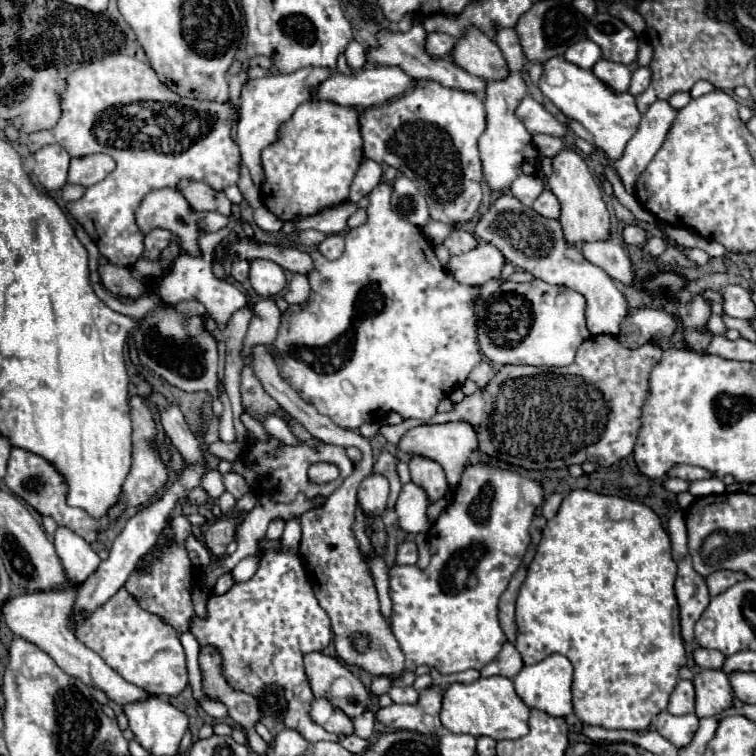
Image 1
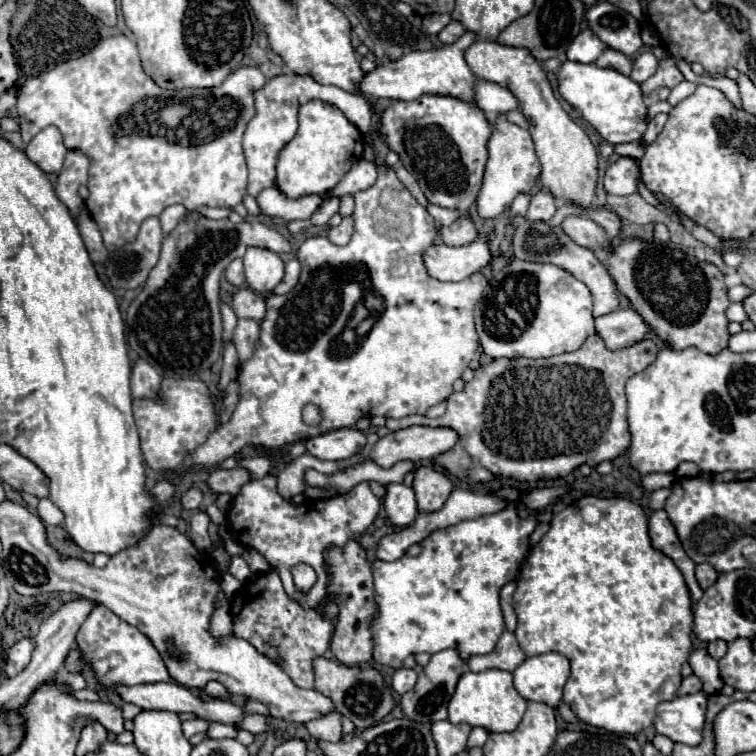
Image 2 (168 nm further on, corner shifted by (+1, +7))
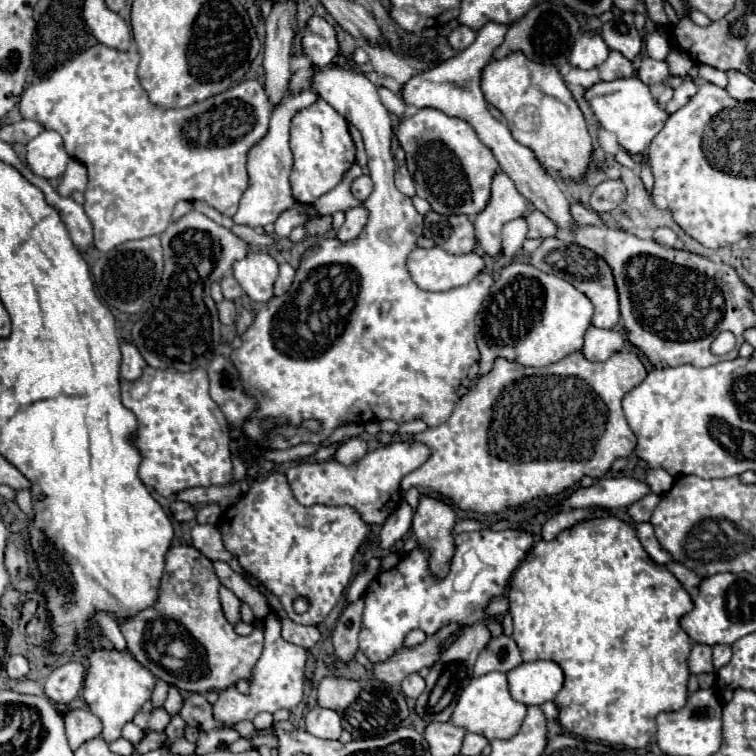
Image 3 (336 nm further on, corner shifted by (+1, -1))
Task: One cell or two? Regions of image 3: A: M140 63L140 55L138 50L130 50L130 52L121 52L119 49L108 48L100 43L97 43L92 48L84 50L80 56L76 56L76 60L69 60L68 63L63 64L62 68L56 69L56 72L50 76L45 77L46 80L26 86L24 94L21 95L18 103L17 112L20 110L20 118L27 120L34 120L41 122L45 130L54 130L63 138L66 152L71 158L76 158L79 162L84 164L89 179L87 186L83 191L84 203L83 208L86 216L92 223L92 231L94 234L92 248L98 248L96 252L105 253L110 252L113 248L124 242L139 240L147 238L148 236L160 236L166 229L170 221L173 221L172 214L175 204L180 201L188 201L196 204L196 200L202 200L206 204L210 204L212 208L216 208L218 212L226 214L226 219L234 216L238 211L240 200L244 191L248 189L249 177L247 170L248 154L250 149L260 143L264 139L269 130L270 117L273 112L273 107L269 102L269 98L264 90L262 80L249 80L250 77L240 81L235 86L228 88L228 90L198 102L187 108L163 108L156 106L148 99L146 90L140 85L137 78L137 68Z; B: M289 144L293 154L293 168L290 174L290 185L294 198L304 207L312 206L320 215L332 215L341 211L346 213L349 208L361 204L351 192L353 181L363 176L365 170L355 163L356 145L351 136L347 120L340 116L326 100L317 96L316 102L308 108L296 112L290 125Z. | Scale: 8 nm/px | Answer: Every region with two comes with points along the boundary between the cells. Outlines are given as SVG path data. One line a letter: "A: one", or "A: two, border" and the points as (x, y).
A: one
B: two, border (355, 163), (341, 176), (337, 184), (326, 191), (312, 206)

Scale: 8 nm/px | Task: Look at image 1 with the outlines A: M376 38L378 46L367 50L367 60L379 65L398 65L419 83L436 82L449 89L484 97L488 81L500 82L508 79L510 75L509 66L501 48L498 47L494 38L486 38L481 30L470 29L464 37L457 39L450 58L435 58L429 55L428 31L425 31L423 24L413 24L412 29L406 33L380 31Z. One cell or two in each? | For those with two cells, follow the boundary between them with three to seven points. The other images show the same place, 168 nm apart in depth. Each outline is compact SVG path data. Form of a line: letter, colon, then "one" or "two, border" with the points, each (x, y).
A: two, border (449, 58), (468, 72), (488, 80)

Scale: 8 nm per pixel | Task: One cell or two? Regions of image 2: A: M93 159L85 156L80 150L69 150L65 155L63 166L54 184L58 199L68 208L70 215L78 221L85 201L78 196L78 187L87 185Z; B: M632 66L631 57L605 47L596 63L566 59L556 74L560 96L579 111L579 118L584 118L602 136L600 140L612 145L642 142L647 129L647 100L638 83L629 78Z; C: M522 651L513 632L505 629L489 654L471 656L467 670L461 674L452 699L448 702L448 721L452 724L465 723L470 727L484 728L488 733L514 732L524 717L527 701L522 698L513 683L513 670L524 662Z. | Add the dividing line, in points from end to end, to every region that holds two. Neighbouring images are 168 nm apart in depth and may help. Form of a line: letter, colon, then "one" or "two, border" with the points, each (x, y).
A: one
B: two, border (595, 63), (600, 67), (612, 67), (629, 76)
C: two, border (467, 670), (476, 672), (497, 668), (512, 673)

